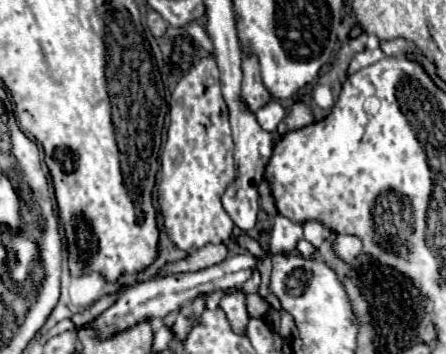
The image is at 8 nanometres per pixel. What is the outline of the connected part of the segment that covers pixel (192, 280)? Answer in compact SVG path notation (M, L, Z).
M244 253L244 255L228 257L228 259L224 259L218 265L210 265L210 267L200 269L200 271L194 271L194 273L172 273L172 275L162 277L162 279L140 283L140 285L136 285L132 289L126 289L114 301L114 305L110 305L106 311L102 311L98 317L94 317L84 327L90 329L90 325L94 325L94 329L98 329L98 333L102 333L102 337L110 337L110 333L120 333L122 329L130 329L130 325L136 325L138 321L162 319L168 313L172 313L178 307L182 307L186 301L192 301L196 295L214 293L218 289L238 287L246 279L250 279L250 275L252 275L254 269L256 269L256 259L250 253Z

